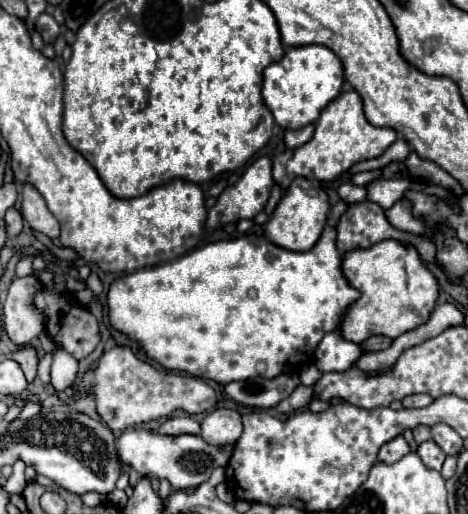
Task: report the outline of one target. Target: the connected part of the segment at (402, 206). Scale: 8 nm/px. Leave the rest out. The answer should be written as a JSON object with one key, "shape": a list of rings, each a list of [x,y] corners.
{"shape":[[[400,199],[396,201],[388,211],[386,211],[390,223],[394,223],[394,227],[402,229],[402,231],[410,231],[410,233],[424,233],[426,227],[420,219],[414,219],[412,217],[412,211],[410,211],[410,205],[406,199]]]}

